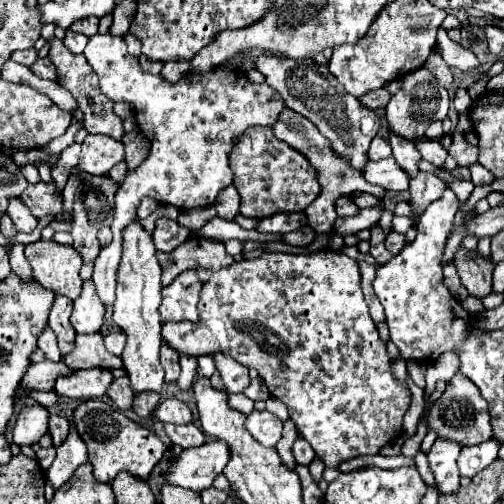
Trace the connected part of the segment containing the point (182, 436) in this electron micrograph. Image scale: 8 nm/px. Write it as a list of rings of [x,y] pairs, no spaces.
[[[194,423],[188,425],[164,425],[170,441],[174,445],[180,445],[182,449],[190,449],[190,447],[200,447],[206,443],[206,435],[198,429]]]

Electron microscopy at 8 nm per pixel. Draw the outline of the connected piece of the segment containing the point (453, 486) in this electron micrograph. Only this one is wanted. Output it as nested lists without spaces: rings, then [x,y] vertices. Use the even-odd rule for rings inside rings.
[[[438,437],[432,449],[428,451],[428,463],[436,477],[440,493],[456,493],[460,489],[460,475],[456,467],[456,459],[462,451],[462,445],[450,439]]]

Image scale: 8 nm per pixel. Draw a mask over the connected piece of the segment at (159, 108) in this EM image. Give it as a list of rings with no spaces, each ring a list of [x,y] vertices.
[[[94,35],[84,55],[92,69],[100,77],[100,87],[114,103],[126,101],[134,105],[134,115],[140,131],[152,143],[152,149],[144,163],[126,173],[124,183],[116,191],[112,243],[102,247],[94,261],[92,281],[106,307],[116,299],[116,271],[122,259],[124,229],[134,221],[136,209],[144,197],[152,197],[158,203],[176,205],[180,209],[214,205],[218,193],[232,185],[234,173],[230,173],[228,153],[236,143],[236,137],[252,127],[272,127],[284,101],[270,85],[254,85],[244,73],[228,73],[224,69],[212,69],[208,73],[188,73],[178,83],[164,81],[160,75],[146,75],[140,69],[136,57],[128,55],[126,41],[112,35]]]

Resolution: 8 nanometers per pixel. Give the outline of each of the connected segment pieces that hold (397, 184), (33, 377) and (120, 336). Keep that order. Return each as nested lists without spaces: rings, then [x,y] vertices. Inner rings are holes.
[[[388,157],[382,161],[370,161],[364,167],[364,179],[388,191],[406,191],[410,183],[408,173],[404,173],[404,169],[396,165],[394,157]]]
[[[44,359],[42,363],[32,363],[22,379],[24,389],[40,389],[40,391],[54,391],[54,383],[58,377],[70,375],[74,369],[70,369],[64,361],[50,361]]]
[[[112,331],[112,333],[106,335],[104,341],[106,341],[106,349],[108,349],[112,355],[120,355],[126,345],[126,335],[122,333],[122,331],[118,331],[118,333]]]

